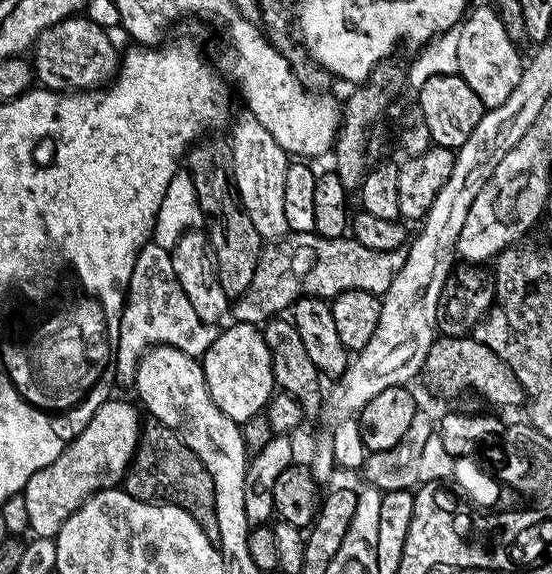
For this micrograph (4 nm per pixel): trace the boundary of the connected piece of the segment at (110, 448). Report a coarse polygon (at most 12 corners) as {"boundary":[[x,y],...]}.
{"boundary":[[104,399],[23,488],[30,532],[56,537],[122,482],[140,410]]}

